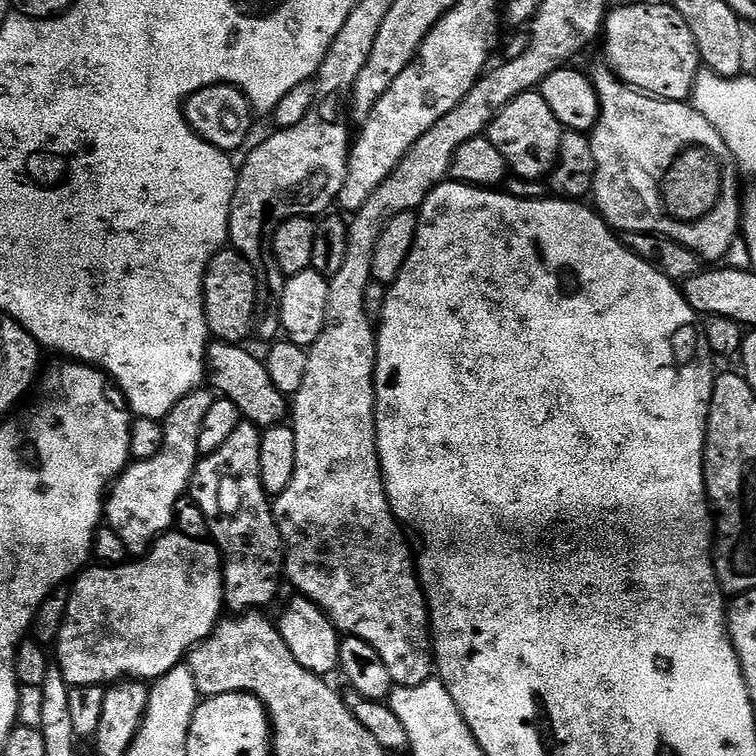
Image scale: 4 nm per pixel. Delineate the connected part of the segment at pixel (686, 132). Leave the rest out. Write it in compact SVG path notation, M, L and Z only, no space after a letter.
M599 66L590 72L592 84L596 87L596 93L600 99L600 117L596 127L592 129L592 149L594 150L594 166L596 177L594 178L594 204L601 216L608 221L609 225L617 233L626 232L656 232L660 236L674 238L682 246L686 246L691 252L695 252L704 262L720 262L724 255L732 248L732 243L737 243L738 233L741 231L740 214L742 211L742 187L740 188L741 177L738 175L736 161L733 160L730 150L726 150L726 142L718 135L718 130L698 114L698 110L692 108L691 103L679 100L658 100L646 92L637 92L635 88L616 79L612 69L607 66Z

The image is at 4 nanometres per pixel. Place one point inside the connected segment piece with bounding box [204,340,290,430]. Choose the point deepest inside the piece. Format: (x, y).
(241, 377)

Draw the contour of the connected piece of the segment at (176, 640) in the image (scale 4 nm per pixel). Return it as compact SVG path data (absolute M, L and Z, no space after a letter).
M172 530L147 549L143 558L115 566L92 567L85 567L71 585L64 621L54 645L55 663L73 688L111 686L125 678L154 682L181 663L221 619L224 569L219 548L208 540L186 538Z

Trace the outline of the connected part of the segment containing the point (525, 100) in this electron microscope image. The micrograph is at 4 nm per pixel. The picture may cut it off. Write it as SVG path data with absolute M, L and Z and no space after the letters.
M533 90L510 101L488 125L486 135L494 146L498 146L511 175L540 182L558 158L561 131L558 118L554 118L554 110L546 106L546 98Z

